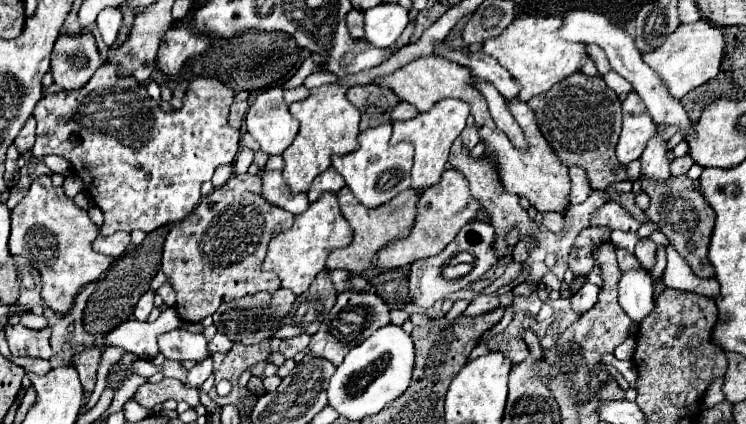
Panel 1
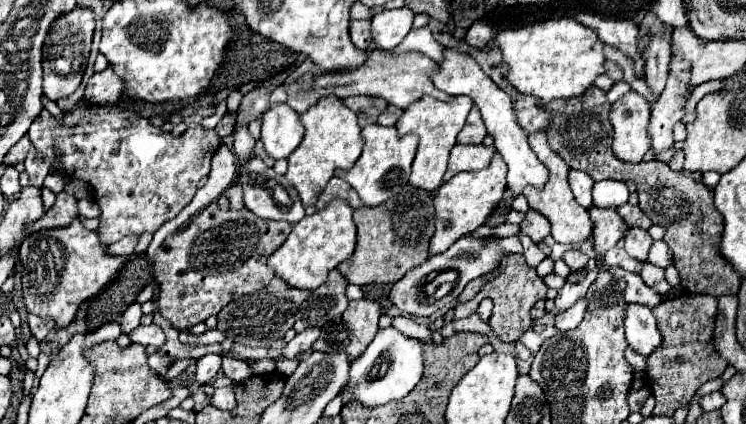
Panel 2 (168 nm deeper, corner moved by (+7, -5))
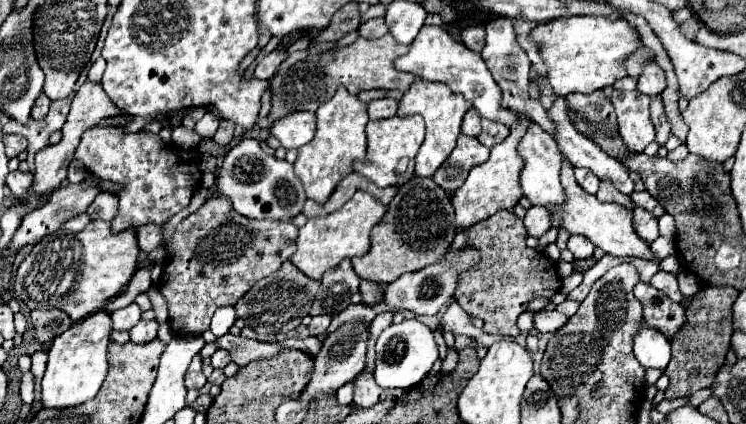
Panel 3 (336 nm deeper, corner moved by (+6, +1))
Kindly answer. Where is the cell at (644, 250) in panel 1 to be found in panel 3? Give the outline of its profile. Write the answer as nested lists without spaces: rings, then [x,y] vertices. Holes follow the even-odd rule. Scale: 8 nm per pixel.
[[[634,209],[632,211],[632,223],[634,223],[634,229],[638,231],[638,237],[644,241],[644,243],[652,243],[660,233],[658,233],[658,219],[652,217],[648,211],[644,209]]]

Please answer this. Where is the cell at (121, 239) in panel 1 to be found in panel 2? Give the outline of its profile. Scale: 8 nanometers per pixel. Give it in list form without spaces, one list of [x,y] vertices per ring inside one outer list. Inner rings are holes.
[[[127,235],[127,237],[123,237],[121,241],[109,245],[107,249],[109,249],[109,253],[113,253],[113,255],[131,255],[131,253],[135,251],[137,239],[139,239],[139,235]]]

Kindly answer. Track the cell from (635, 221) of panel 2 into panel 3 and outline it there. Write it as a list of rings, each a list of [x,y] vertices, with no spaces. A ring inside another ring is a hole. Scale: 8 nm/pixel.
[[[642,191],[642,193],[632,193],[630,195],[630,199],[634,201],[634,205],[636,207],[642,207],[642,209],[646,209],[648,213],[652,213],[654,217],[660,217],[660,215],[664,215],[664,209],[662,209],[662,205],[652,197],[652,195],[648,195],[646,191]]]

